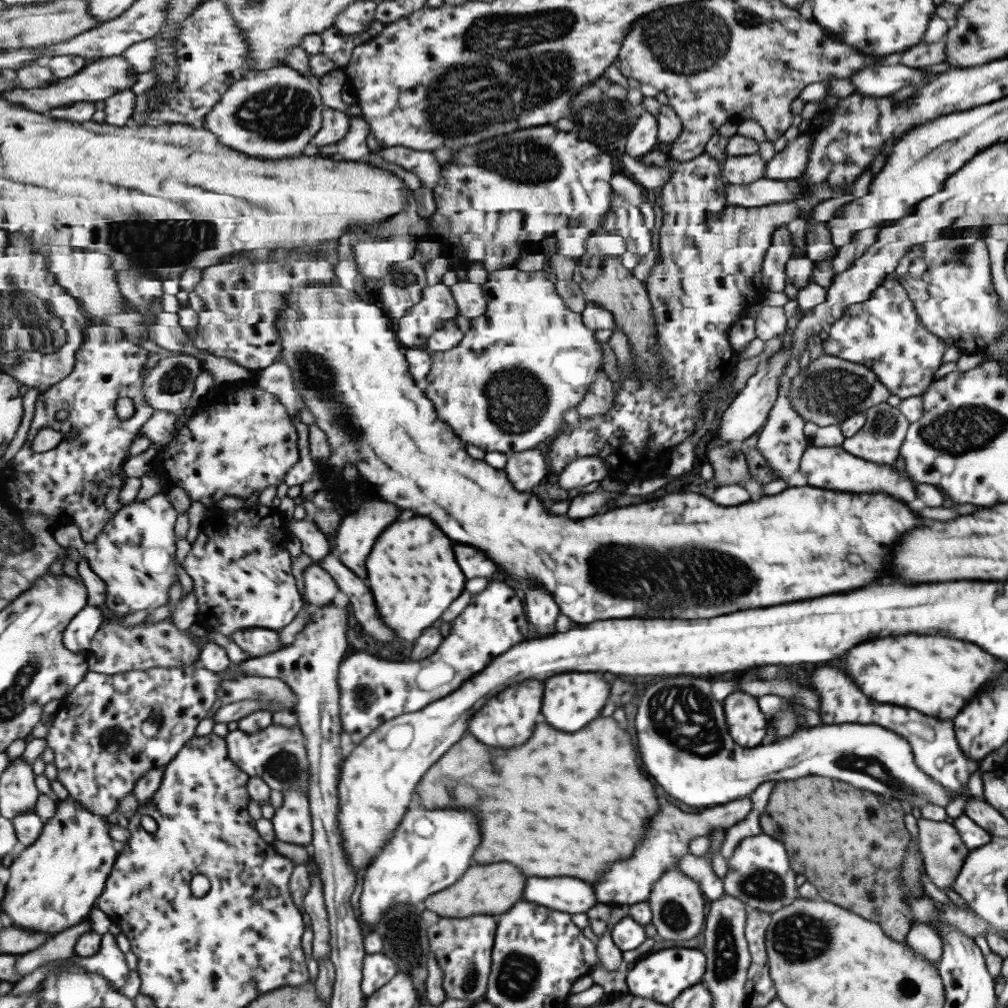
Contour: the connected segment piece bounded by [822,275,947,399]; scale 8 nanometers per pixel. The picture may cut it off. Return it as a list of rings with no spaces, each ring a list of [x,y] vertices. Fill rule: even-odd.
[[[893,275],[885,277],[865,302],[845,307],[843,314],[830,324],[827,338],[822,340],[824,354],[863,365],[877,377],[890,394],[895,394],[900,399],[911,395],[920,396],[927,390],[934,380],[931,377],[933,372],[942,364],[946,347],[940,338],[929,333],[920,323],[905,289],[893,278]]]

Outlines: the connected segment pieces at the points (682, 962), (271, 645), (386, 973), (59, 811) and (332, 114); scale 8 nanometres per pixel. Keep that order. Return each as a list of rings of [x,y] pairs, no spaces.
[[[669,948],[640,957],[627,975],[629,994],[672,1005],[679,994],[699,983],[706,972],[706,955],[699,948]]]
[[[243,628],[232,638],[253,659],[277,653],[282,648],[279,631],[268,628]]]
[[[369,954],[364,958],[362,992],[368,997],[391,982],[399,973],[397,964],[385,954]]]
[[[73,798],[62,800],[56,805],[55,814],[46,822],[42,835],[35,844],[28,846],[11,862],[11,875],[5,884],[4,903],[1,904],[3,912],[7,914],[7,923],[51,933],[53,936],[83,922],[93,907],[97,906],[98,898],[105,892],[120,853],[116,840],[111,836],[112,825],[109,818],[95,814]]]
[[[326,108],[323,111],[323,126],[319,130],[317,136],[315,136],[311,146],[307,146],[306,154],[314,155],[314,148],[322,146],[329,146],[331,144],[337,144],[345,132],[349,132],[349,126],[351,126],[350,116],[347,116],[344,112],[339,112],[333,108]]]

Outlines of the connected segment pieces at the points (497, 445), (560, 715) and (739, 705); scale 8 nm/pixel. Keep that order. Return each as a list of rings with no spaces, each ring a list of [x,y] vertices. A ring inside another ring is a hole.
[[[511,266],[503,268],[501,270],[491,271],[490,273],[488,273],[487,280],[482,285],[485,287],[485,296],[487,296],[487,312],[485,315],[471,320],[470,328],[464,335],[464,339],[455,348],[452,348],[451,350],[445,352],[432,352],[432,369],[424,384],[427,398],[430,398],[434,402],[434,405],[437,407],[438,418],[450,423],[450,425],[454,427],[454,430],[458,433],[459,438],[461,438],[464,443],[473,444],[473,446],[477,446],[485,452],[505,452],[510,454],[519,451],[535,449],[540,446],[545,446],[548,444],[549,439],[557,437],[558,434],[562,432],[562,429],[567,425],[565,422],[566,412],[569,409],[577,409],[578,406],[581,405],[583,398],[585,398],[586,394],[590,392],[591,385],[593,385],[596,381],[597,373],[601,370],[599,366],[603,364],[603,352],[601,352],[601,343],[597,342],[597,338],[595,338],[595,330],[591,330],[590,327],[588,327],[586,323],[583,322],[582,313],[573,311],[569,306],[567,306],[566,300],[564,300],[558,293],[555,280],[547,279],[544,269],[540,269],[539,271],[524,272],[523,270],[519,270],[519,268],[516,268],[515,266]]]
[[[595,672],[559,674],[547,680],[547,698],[543,700],[543,716],[557,730],[577,732],[601,716],[609,694],[611,694],[611,684]]]
[[[735,691],[723,699],[730,737],[739,746],[753,748],[763,744],[768,721],[757,707],[757,698]]]

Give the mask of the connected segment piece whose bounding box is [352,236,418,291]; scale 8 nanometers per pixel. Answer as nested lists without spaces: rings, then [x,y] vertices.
[[[395,236],[385,242],[361,242],[354,246],[354,255],[359,272],[370,290],[377,290],[382,278],[399,261],[418,255],[417,239],[411,236]]]

